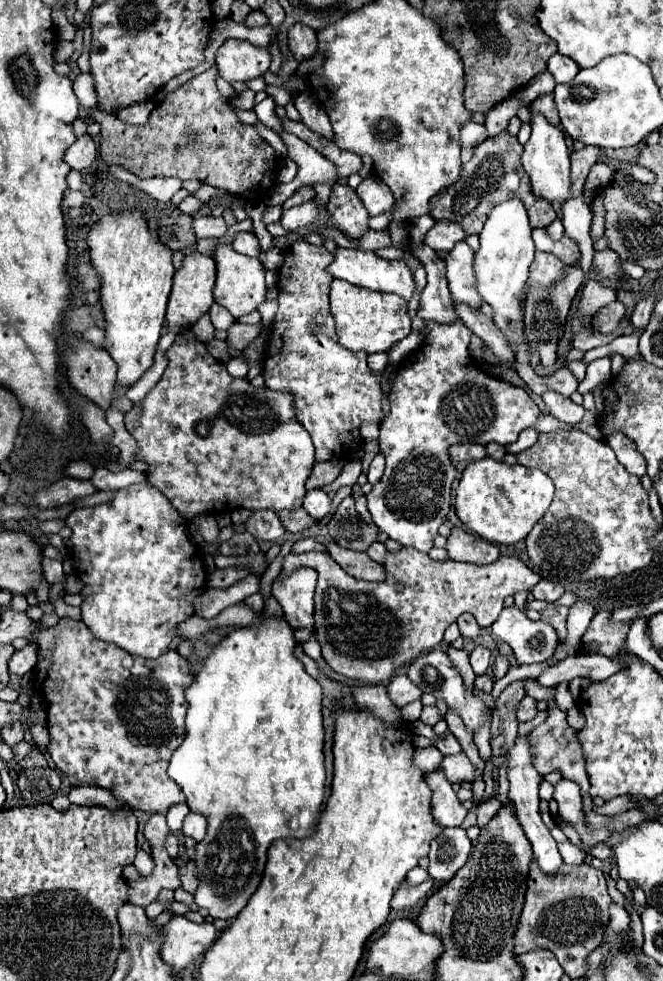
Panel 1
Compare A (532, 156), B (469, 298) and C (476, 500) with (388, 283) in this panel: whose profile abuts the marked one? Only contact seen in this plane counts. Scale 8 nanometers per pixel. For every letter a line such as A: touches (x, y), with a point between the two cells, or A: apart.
A: apart
B: apart
C: apart

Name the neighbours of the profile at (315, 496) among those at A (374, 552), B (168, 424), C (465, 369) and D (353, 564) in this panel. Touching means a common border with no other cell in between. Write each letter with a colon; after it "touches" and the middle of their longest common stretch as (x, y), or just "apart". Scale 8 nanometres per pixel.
A: apart
B: touches (302, 498)
C: apart
D: apart

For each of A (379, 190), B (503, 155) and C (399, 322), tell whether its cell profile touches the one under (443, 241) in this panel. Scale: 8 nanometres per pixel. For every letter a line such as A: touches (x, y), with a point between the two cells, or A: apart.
A: apart
B: touches (454, 222)
C: apart

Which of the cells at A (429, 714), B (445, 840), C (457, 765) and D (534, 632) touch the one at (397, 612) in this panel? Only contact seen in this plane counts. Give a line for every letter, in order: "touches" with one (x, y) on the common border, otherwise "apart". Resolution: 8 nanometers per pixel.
A: apart
B: apart
C: apart
D: touches (496, 618)

